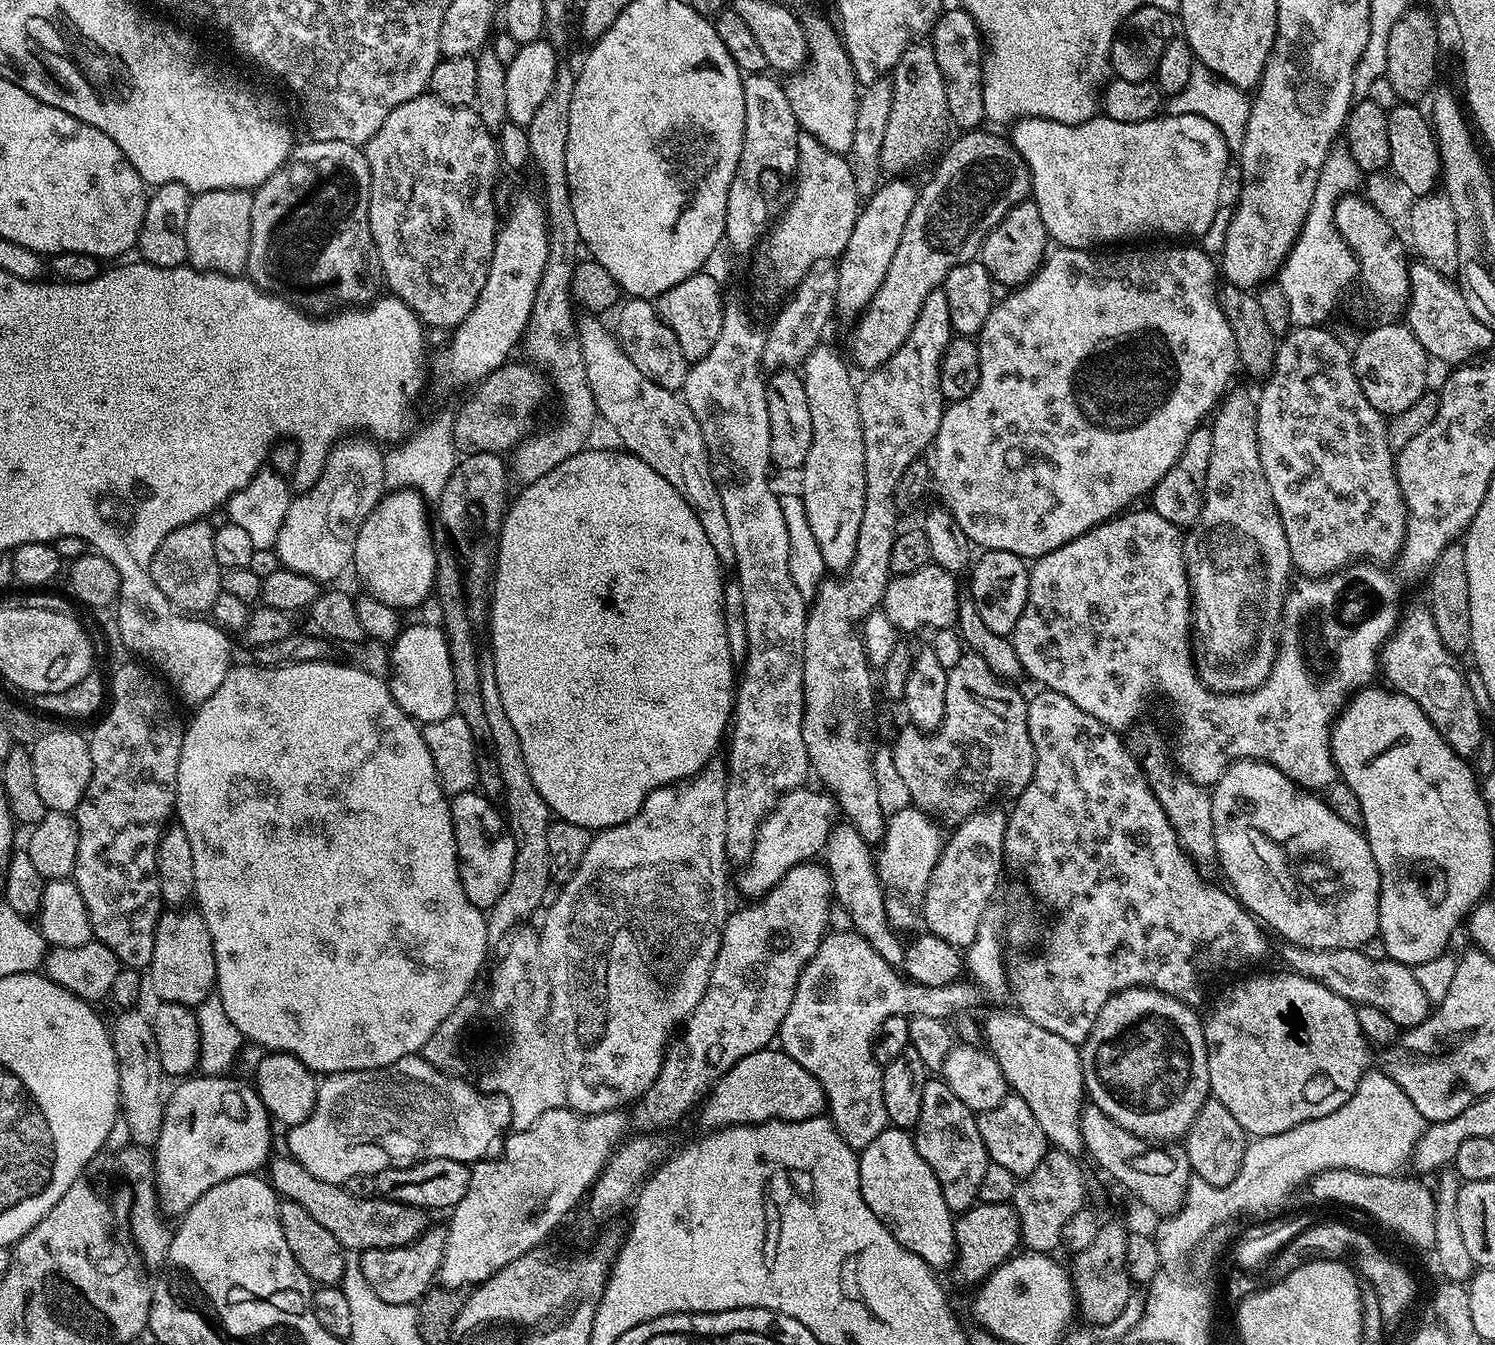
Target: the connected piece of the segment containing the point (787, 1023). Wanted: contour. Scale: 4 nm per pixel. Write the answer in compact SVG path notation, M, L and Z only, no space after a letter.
M855 930L847 931L829 931L818 946L814 958L810 958L810 962L806 962L806 966L800 971L798 986L794 990L794 1002L790 1002L786 1018L782 1018L778 1044L787 1056L798 1062L798 1066L806 1066L806 1070L814 1074L814 1078L818 1078L826 1097L827 1115L845 1142L859 1150L870 1146L870 1142L874 1142L874 1138L878 1138L878 1134L889 1127L886 1102L882 1102L884 1070L872 1056L872 1039L876 1037L878 1026L882 1026L886 1018L895 1016L911 1018L921 1015L947 1021L951 1012L958 1014L968 1010L972 1004L972 988L965 982L946 986L916 984L901 975L890 962L886 962L863 935Z

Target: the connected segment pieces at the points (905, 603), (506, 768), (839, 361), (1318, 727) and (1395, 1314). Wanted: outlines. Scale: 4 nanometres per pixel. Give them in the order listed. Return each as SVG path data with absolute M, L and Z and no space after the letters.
M934 563L922 566L922 570L914 570L914 574L892 576L886 586L882 611L901 633L916 632L919 628L951 628L957 623L956 615L962 599L956 580L953 573L942 570L942 566Z
M491 655L480 656L480 686L482 688L482 707L486 709L486 719L490 726L492 751L496 753L498 770L502 778L504 795L502 808L506 813L506 823L516 843L514 854L514 870L510 874L510 886L502 890L502 898L487 909L488 939L496 942L516 931L525 923L524 920L540 903L545 903L544 895L548 892L548 884L553 883L550 874L550 860L546 850L546 834L550 823L550 809L542 798L538 786L534 786L534 778L530 778L530 770L526 770L526 758L522 758L522 742L518 742L518 734L514 726L510 726L510 718L506 718L506 710L502 710L502 694L498 694L496 667Z
M821 342L816 345L812 353L804 359L802 365L802 375L804 377L804 389L806 390L806 398L810 402L810 422L814 426L814 438L810 446L810 454L806 454L806 462L802 469L800 484L802 495L804 497L804 505L806 506L806 519L810 521L810 530L814 534L814 539L818 542L818 550L822 550L822 558L824 559L824 567L829 573L842 574L850 566L850 562L854 558L854 550L858 546L858 526L862 526L862 510L866 510L866 470L864 463L866 462L866 450L862 442L862 422L858 414L858 398L856 393L858 391L857 381L852 381L852 376L848 373L849 365L840 357L840 352L836 348L831 348L828 342Z
M1128 510L1119 516L1112 517L1111 520L1105 520L1103 524L1094 526L1086 534L1082 534L1078 538L1074 538L1070 542L1066 542L1066 546L1058 546L1058 550L1050 550L1050 554L1045 556L1037 556L1035 560L1031 561L1028 570L1028 597L1026 598L1026 606L1022 610L1022 616L1018 618L1018 624L1014 626L1014 630L1011 634L1011 642L1014 646L1014 650L1018 654L1018 662L1020 663L1023 675L1029 676L1032 680L1037 680L1040 686L1043 686L1047 691L1057 692L1058 694L1066 694L1066 698L1070 698L1070 702L1074 702L1074 706L1079 706L1082 710L1086 710L1086 714L1094 714L1094 718L1098 718L1098 722L1102 722L1107 728L1112 729L1114 732L1121 734L1127 733L1126 730L1139 718L1144 712L1144 707L1148 704L1148 699L1151 698L1155 692L1164 692L1166 699L1172 703L1172 712L1176 715L1176 724L1180 727L1180 733L1176 736L1176 744L1174 740L1174 763L1181 773L1187 779L1193 780L1195 784L1203 784L1205 786L1211 786L1215 784L1216 780L1220 775L1226 771L1229 764L1234 760L1261 760L1266 762L1270 766L1274 766L1278 770L1282 770L1282 774L1286 774L1286 778L1290 778L1295 784L1300 785L1302 788L1309 790L1327 790L1329 786L1337 783L1338 773L1336 770L1336 763L1332 760L1332 725L1337 716L1340 714L1341 708L1344 707L1346 701L1361 688L1369 687L1373 683L1372 680L1375 676L1378 676L1378 665L1380 662L1380 649L1384 647L1384 643L1392 637L1392 631L1396 629L1397 624L1402 619L1402 603L1400 604L1400 588L1392 581L1392 576L1388 572L1383 572L1381 565L1376 562L1352 562L1349 563L1347 568L1340 569L1339 572L1331 572L1329 576L1323 578L1300 578L1300 581L1293 583L1289 587L1288 593L1284 595L1284 614L1282 617L1282 623L1280 626L1280 635L1278 637L1278 651L1276 654L1276 661L1274 666L1270 670L1270 674L1261 682L1257 688L1250 689L1249 692L1212 692L1207 688L1200 680L1200 676L1196 672L1196 666L1194 663L1194 657L1192 654L1192 598L1188 591L1188 575L1184 569L1184 536L1182 535L1181 529L1177 528L1175 524L1166 522L1166 518L1162 518L1162 514L1151 510L1145 510L1145 512L1132 512L1136 510Z
M1313 1223L1304 1231L1296 1233L1295 1238L1289 1243L1292 1248L1285 1246L1284 1272L1290 1274L1298 1266L1309 1264L1312 1260L1339 1260L1353 1256L1355 1271L1359 1279L1367 1287L1378 1294L1378 1306L1382 1310L1382 1318L1386 1322L1396 1320L1412 1304L1416 1296L1416 1280L1391 1256L1383 1252L1366 1233L1360 1228L1351 1228L1348 1224L1318 1224Z

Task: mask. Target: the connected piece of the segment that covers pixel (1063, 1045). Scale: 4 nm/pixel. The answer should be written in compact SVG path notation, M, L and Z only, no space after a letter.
M1019 1011L992 1012L982 1020L982 1040L987 1051L1002 1066L1002 1074L1006 1078L1009 1089L1030 1106L1038 1126L1042 1126L1042 1134L1046 1134L1049 1145L1062 1152L1075 1153L1081 1147L1080 1143L1080 1111L1086 1103L1084 1091L1084 1075L1080 1061L1080 1049L1077 1045L1066 1042L1066 1038L1058 1038L1058 1034L1050 1034L1050 1030L1042 1030L1030 1018L1021 1016Z

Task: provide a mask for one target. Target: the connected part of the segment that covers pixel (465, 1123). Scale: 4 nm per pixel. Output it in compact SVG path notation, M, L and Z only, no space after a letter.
M420 1054L374 1070L325 1075L316 1089L312 1113L287 1129L287 1155L310 1170L314 1178L341 1186L351 1176L375 1176L383 1168L408 1168L421 1160L446 1158L471 1166L478 1160L495 1158L501 1155L512 1122L510 1102L499 1094L485 1094L466 1081L438 1070Z

